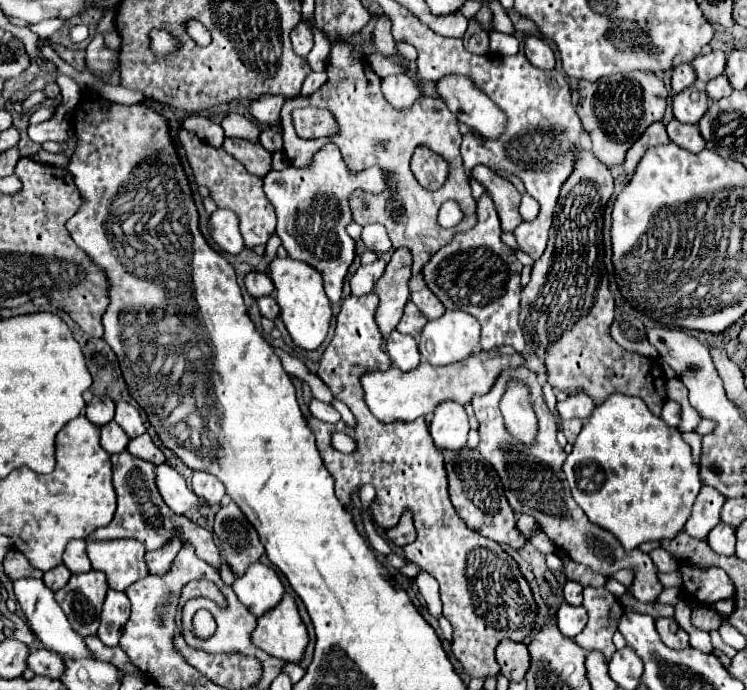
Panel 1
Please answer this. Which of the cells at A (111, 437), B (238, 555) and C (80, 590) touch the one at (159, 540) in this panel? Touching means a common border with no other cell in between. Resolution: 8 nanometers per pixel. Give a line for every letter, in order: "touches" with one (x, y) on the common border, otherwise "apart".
A: touches (118, 452)
B: touches (216, 544)
C: apart

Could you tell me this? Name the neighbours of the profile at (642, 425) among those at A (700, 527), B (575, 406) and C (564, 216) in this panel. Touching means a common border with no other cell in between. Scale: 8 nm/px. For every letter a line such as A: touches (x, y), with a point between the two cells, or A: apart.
A: touches (692, 507)
B: touches (591, 414)
C: touches (632, 396)

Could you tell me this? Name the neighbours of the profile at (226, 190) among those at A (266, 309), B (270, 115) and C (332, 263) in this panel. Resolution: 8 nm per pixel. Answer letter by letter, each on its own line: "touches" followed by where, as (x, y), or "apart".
A: apart
B: apart
C: touches (271, 203)

